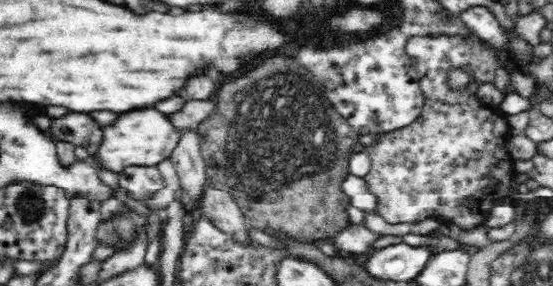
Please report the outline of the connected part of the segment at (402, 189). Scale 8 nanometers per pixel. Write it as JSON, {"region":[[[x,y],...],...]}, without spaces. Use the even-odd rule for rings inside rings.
{"region":[[[471,31],[467,39],[458,35],[415,36],[409,41],[406,53],[421,78],[419,83],[425,103],[421,115],[413,123],[381,134],[377,143],[366,147],[372,166],[364,180],[376,197],[377,213],[391,225],[419,223],[433,215],[463,227],[481,225],[492,207],[503,204],[513,179],[511,161],[505,151],[505,137],[509,137],[511,130],[507,114],[499,109],[483,109],[479,107],[479,99],[471,97],[481,85],[494,83],[495,73],[501,67],[497,54]],[[454,68],[466,71],[473,81],[460,90],[449,88],[447,83]],[[445,179],[451,197],[449,203],[413,203],[417,195],[431,193],[431,187],[439,181],[445,183]],[[463,187],[467,187],[467,199],[461,199]]]}

